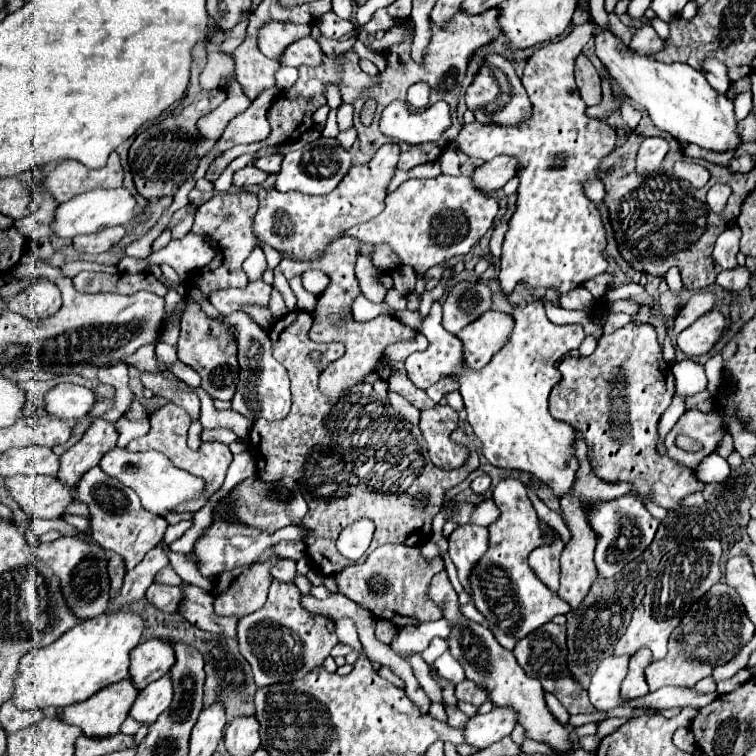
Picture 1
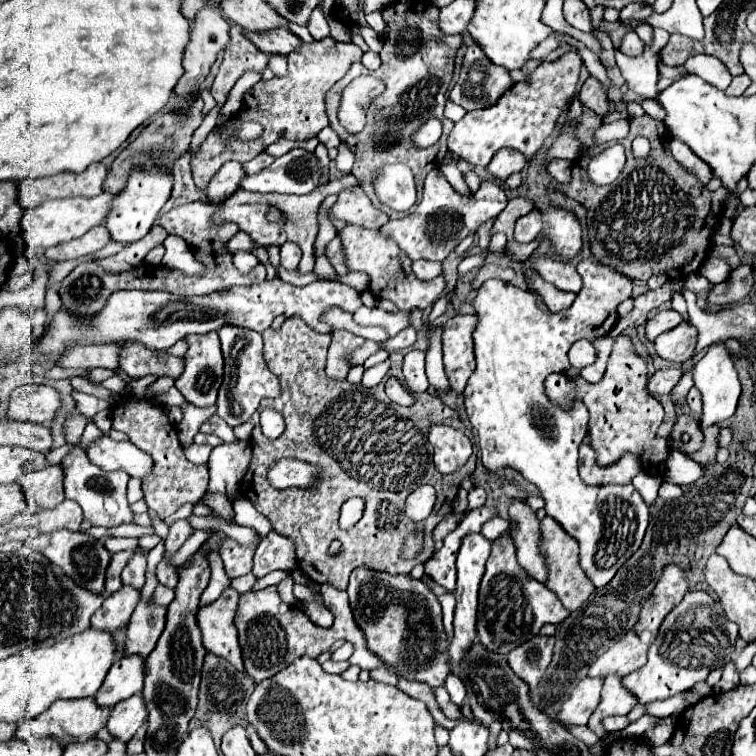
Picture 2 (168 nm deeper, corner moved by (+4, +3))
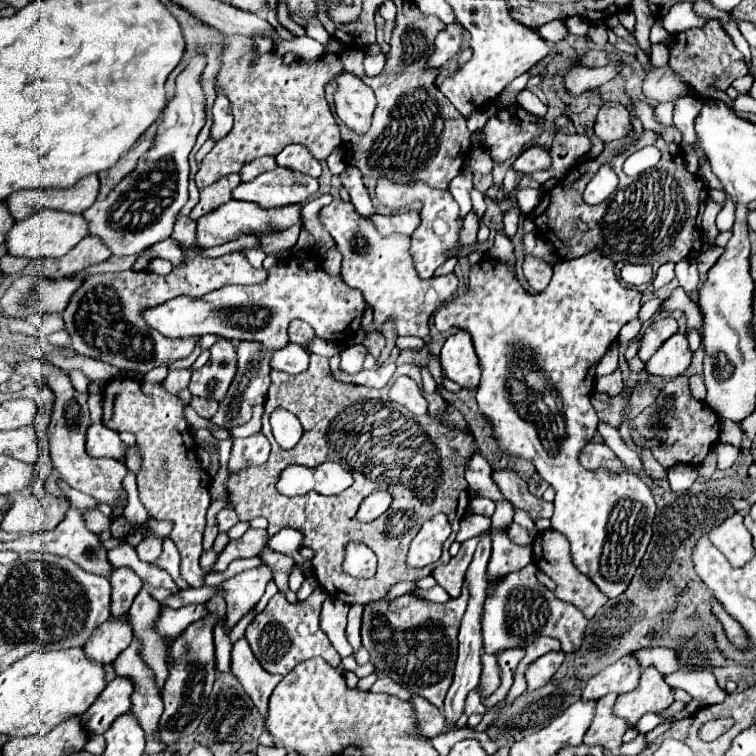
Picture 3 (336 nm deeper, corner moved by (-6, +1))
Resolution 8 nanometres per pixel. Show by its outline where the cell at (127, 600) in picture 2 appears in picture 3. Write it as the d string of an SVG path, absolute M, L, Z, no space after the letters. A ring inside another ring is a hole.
M110 617L90 635L90 641L86 641L84 645L84 653L98 665L110 665L130 645L130 641L132 629L128 617L124 619Z

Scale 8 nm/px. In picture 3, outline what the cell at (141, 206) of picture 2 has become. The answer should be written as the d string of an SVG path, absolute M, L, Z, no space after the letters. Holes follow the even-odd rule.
M198 55L176 79L176 97L168 101L162 111L154 145L146 151L138 167L118 183L104 201L96 201L82 215L88 221L90 235L98 237L112 255L138 255L144 249L160 243L172 235L174 221L188 201L188 155L196 143L196 135L204 125L206 99L200 87L200 73L204 57Z

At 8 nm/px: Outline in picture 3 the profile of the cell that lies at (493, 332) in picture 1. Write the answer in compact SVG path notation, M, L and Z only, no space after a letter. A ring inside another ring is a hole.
M458 331L448 337L440 351L442 371L450 381L456 381L464 389L476 389L480 383L480 365L472 347L472 339L466 331Z

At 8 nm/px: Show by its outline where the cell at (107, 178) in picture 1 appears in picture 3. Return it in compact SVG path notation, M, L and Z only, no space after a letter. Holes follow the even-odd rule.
M96 175L84 177L78 185L70 189L28 189L18 191L6 199L8 211L14 221L22 221L42 209L58 209L66 213L82 213L88 209L100 191L100 181Z

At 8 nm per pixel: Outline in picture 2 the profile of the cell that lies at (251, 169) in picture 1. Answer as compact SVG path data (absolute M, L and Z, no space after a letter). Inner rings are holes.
M228 161L220 167L220 171L212 177L210 185L206 187L206 195L212 201L222 201L228 199L228 195L232 195L238 187L240 187L240 179L244 179L246 171L242 167L242 163L236 161Z

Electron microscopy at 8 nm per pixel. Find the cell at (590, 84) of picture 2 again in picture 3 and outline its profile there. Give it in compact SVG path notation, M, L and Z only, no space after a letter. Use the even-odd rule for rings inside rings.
M620 103L602 105L602 109L596 117L596 123L594 123L594 133L604 143L624 139L630 133L630 113L628 113L628 109Z

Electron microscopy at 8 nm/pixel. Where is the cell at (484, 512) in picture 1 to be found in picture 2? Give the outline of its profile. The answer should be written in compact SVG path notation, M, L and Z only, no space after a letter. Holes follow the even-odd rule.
M496 515L496 519L488 519L488 523L484 523L484 527L482 527L482 535L484 537L488 537L490 541L494 541L496 537L500 537L502 533L506 533L506 529L508 529L508 521L506 519L502 519L502 517L498 517Z

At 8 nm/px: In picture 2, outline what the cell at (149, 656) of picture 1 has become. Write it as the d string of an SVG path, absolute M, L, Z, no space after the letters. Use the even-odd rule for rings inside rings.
M126 655L118 659L110 667L104 685L96 693L96 703L102 707L114 707L118 701L142 693L144 675L146 675L146 657Z

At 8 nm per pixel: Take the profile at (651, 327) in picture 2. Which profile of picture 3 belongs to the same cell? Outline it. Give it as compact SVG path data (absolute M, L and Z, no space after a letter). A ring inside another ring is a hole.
M662 317L662 319L656 319L654 323L650 323L650 327L646 329L646 333L640 339L640 349L638 349L640 361L646 363L656 353L656 349L668 337L672 337L676 331L678 331L678 325L676 325L676 319L672 319L672 317Z

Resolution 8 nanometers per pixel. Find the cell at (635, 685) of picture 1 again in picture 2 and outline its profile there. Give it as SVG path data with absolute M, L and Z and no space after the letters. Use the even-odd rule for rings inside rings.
M608 675L606 681L604 681L604 689L602 689L602 701L600 701L598 709L592 713L588 727L598 737L602 737L606 733L606 729L602 727L604 717L608 717L608 715L628 715L636 705L638 705L638 699L634 695L628 695L628 691L624 691L620 675Z

